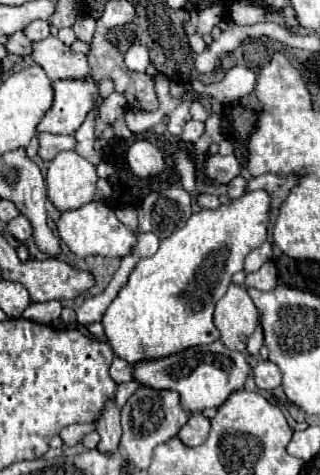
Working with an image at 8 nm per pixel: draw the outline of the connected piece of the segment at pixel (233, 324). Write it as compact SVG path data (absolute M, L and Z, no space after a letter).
M230 285L226 295L216 303L214 325L220 331L220 341L228 349L236 349L246 355L246 341L258 325L258 311L254 301L242 285Z

